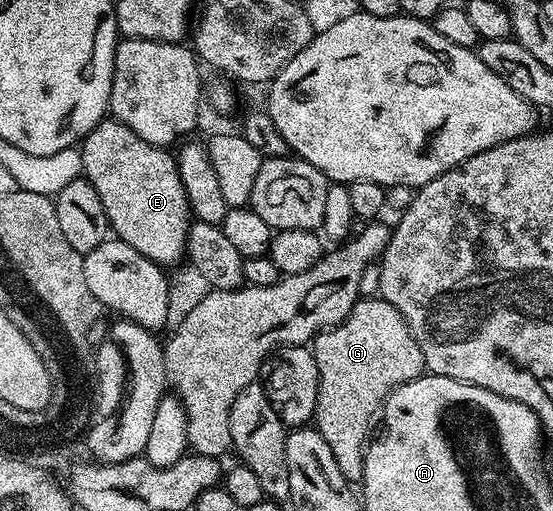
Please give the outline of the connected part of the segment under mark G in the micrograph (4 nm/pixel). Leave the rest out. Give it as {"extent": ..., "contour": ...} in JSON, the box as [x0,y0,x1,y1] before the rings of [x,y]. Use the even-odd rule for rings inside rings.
{"extent":[311,296,426,484],"contour":[[[379,296],[362,297],[351,308],[351,312],[337,326],[324,330],[311,343],[315,364],[319,368],[319,392],[317,393],[317,412],[315,429],[322,434],[331,453],[347,482],[357,484],[365,471],[365,451],[370,441],[369,425],[382,413],[385,401],[392,390],[420,378],[426,373],[425,357],[411,336],[411,328],[399,316],[399,312],[387,300]]]}

